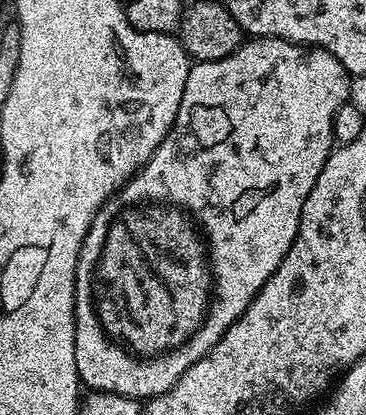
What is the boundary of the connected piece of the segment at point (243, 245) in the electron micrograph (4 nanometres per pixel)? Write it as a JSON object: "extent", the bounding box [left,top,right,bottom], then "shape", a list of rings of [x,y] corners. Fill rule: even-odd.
{"extent":[76,38,347,392],"shape":[[[248,38],[226,58],[201,60],[189,67],[186,90],[172,128],[162,138],[158,150],[140,165],[140,171],[100,207],[78,254],[76,365],[85,389],[93,392],[116,389],[116,384],[108,384],[108,380],[112,380],[112,364],[120,368],[124,356],[112,356],[112,352],[120,352],[120,344],[108,344],[108,340],[124,340],[128,332],[136,332],[144,340],[152,336],[148,320],[136,320],[136,324],[120,320],[120,316],[136,316],[132,304],[140,308],[140,316],[152,316],[144,308],[156,308],[156,328],[164,328],[164,380],[156,388],[169,392],[176,379],[222,339],[290,250],[300,229],[302,206],[334,147],[336,111],[347,103],[342,62],[326,50],[291,44],[282,38]],[[160,308],[168,308],[164,324],[160,324]],[[172,308],[176,308],[176,340],[172,340],[176,348],[168,348]],[[92,344],[96,344],[96,352],[88,352]],[[168,352],[176,352],[172,372],[168,372],[168,360],[172,360]],[[92,368],[100,368],[104,384],[96,384]]]}

